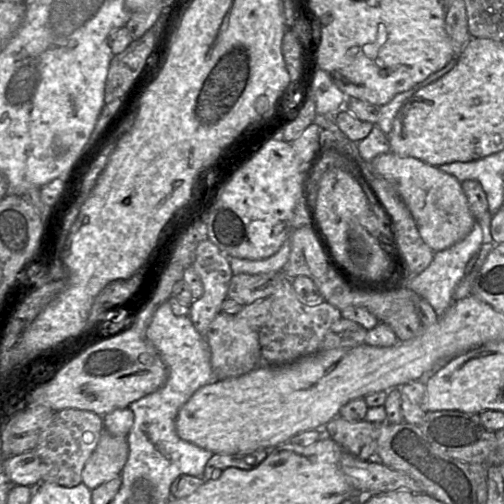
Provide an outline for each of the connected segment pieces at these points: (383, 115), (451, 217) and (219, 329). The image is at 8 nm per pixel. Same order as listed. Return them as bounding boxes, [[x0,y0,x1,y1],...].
[[375,58,459,136],[369,151,475,252],[205,313,261,380]]

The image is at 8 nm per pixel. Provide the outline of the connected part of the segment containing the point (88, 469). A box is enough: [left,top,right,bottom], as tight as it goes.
[82,425,129,491]

